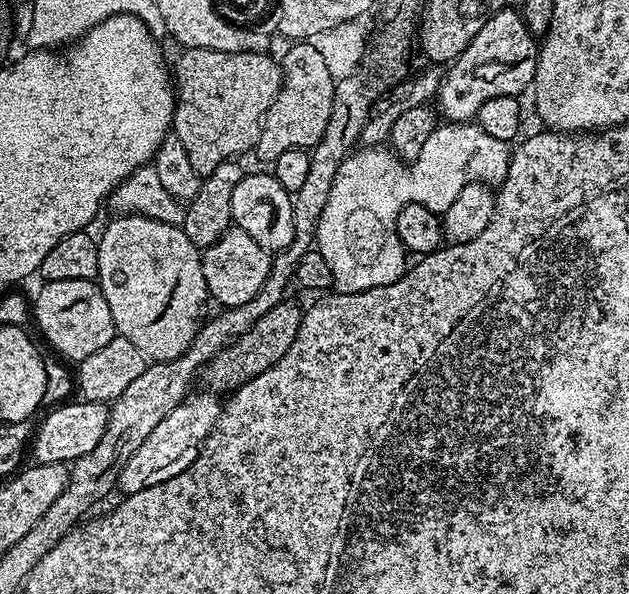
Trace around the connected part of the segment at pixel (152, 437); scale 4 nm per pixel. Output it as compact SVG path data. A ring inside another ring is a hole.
M203 393L198 397L191 396L172 410L149 433L148 438L135 450L134 455L126 461L120 471L118 491L127 497L134 493L142 493L142 489L150 489L150 485L158 485L178 476L193 464L200 455L200 447L205 437L212 432L220 416L222 405L217 396Z

